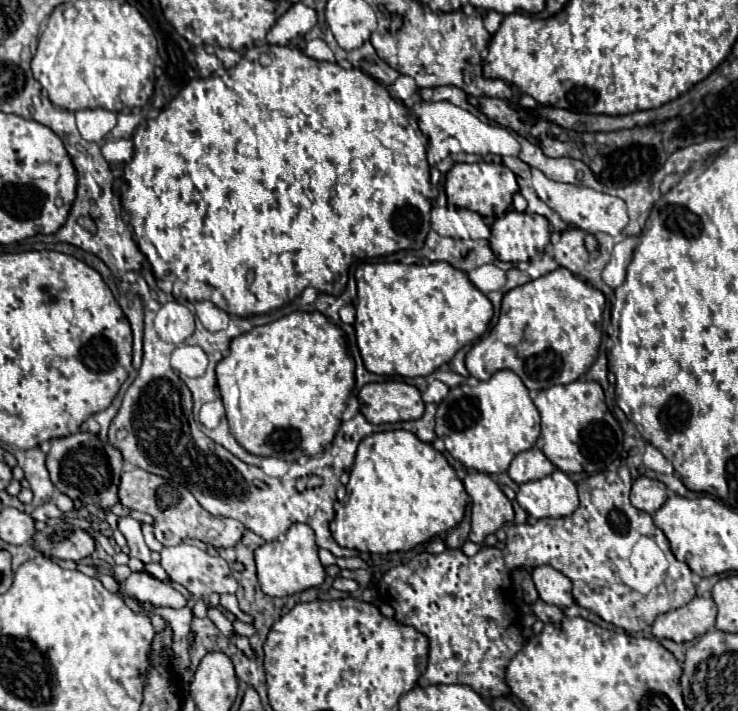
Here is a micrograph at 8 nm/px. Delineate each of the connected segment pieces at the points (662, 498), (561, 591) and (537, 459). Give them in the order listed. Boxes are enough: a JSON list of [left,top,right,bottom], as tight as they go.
[[630,476,666,514],[532,566,574,608],[508,448,554,484]]

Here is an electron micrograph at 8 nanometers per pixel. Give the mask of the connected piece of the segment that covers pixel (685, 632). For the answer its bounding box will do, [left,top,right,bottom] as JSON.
[652,598,716,642]

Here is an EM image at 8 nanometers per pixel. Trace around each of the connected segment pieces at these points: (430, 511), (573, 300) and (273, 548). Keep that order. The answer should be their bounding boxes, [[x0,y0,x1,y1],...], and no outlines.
[[330,430,466,554],[466,268,604,392],[256,524,324,596]]

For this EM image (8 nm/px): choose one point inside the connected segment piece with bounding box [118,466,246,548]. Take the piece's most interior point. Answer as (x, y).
(178, 517)

